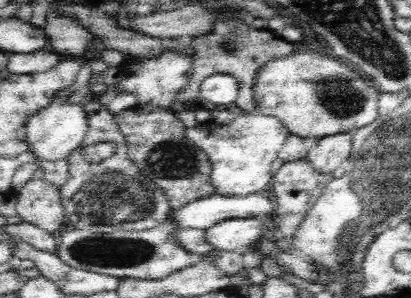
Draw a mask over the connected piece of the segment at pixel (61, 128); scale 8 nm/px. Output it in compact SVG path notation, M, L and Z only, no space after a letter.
M52 101L39 108L26 124L27 141L30 151L40 159L66 158L79 147L88 128L88 114L84 103L78 101Z

